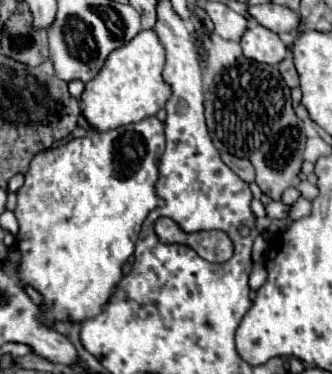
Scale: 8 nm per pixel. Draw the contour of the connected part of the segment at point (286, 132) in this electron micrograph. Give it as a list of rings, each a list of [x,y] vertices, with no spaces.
[[[239,57],[231,67],[221,69],[215,75],[213,85],[209,87],[209,95],[205,99],[205,119],[207,119],[207,129],[213,139],[213,145],[219,149],[219,153],[231,153],[239,159],[251,161],[255,167],[257,185],[271,199],[279,199],[287,187],[299,183],[297,173],[303,163],[305,133],[303,133],[303,123],[297,119],[291,107],[291,91],[285,85],[283,77],[279,75],[277,67],[257,63],[247,57]]]

